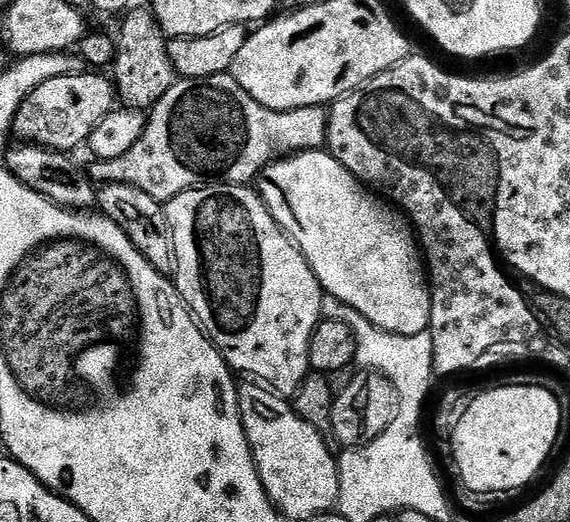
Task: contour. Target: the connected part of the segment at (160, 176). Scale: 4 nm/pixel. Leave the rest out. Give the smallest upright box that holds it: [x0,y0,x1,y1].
[87,73,329,203]

